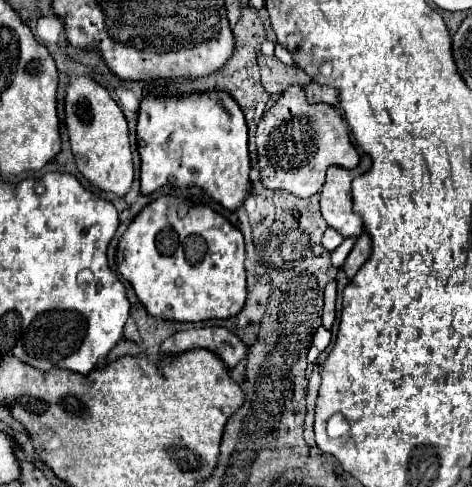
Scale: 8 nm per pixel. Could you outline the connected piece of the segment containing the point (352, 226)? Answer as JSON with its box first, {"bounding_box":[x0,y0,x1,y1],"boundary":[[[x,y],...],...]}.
{"bounding_box":[320,154,372,238],"boundary":[[[364,154],[360,164],[352,170],[332,166],[326,172],[326,182],[320,192],[320,208],[326,224],[334,230],[338,230],[344,238],[358,238],[362,234],[362,222],[352,212],[352,196],[350,196],[350,184],[356,176],[370,170],[372,160]]]}

